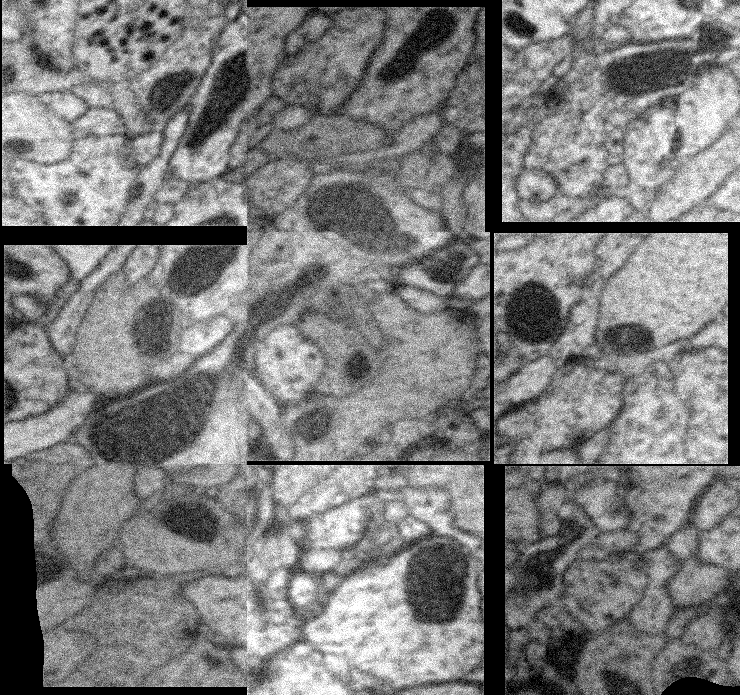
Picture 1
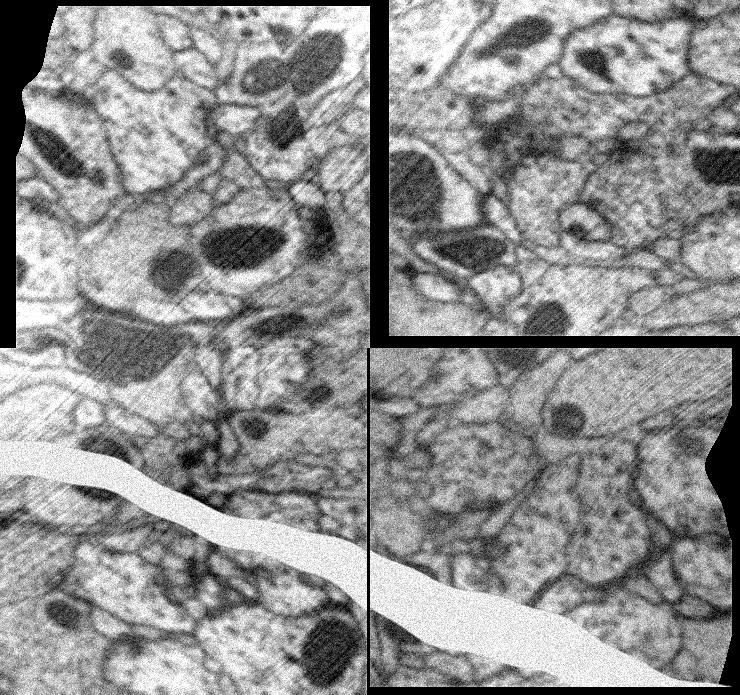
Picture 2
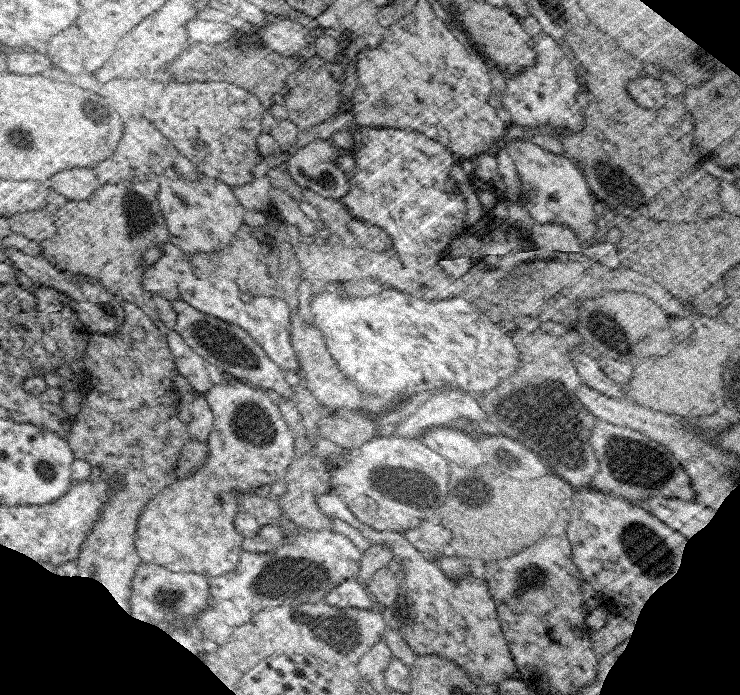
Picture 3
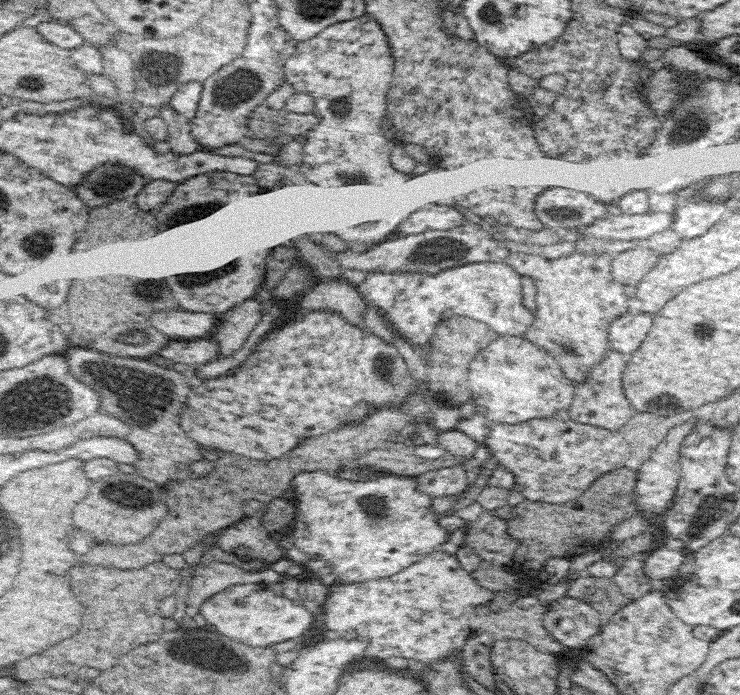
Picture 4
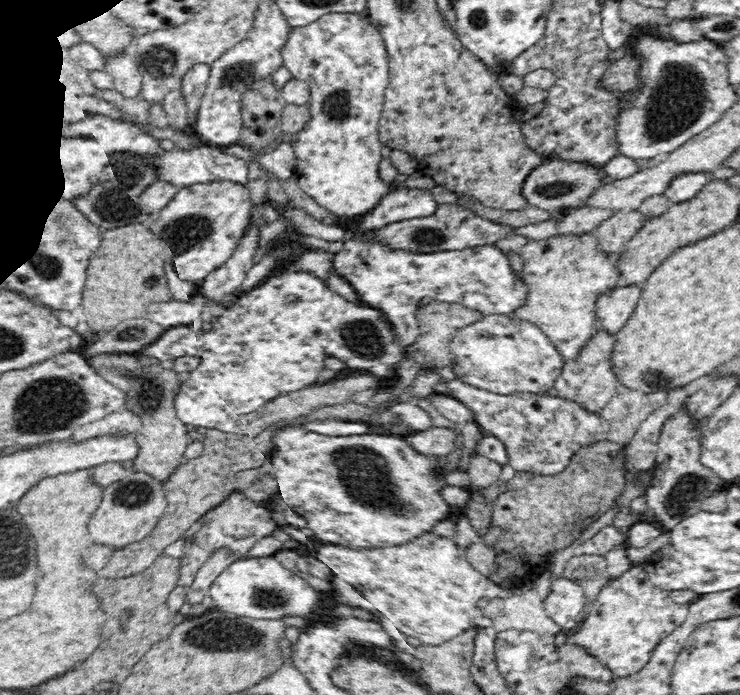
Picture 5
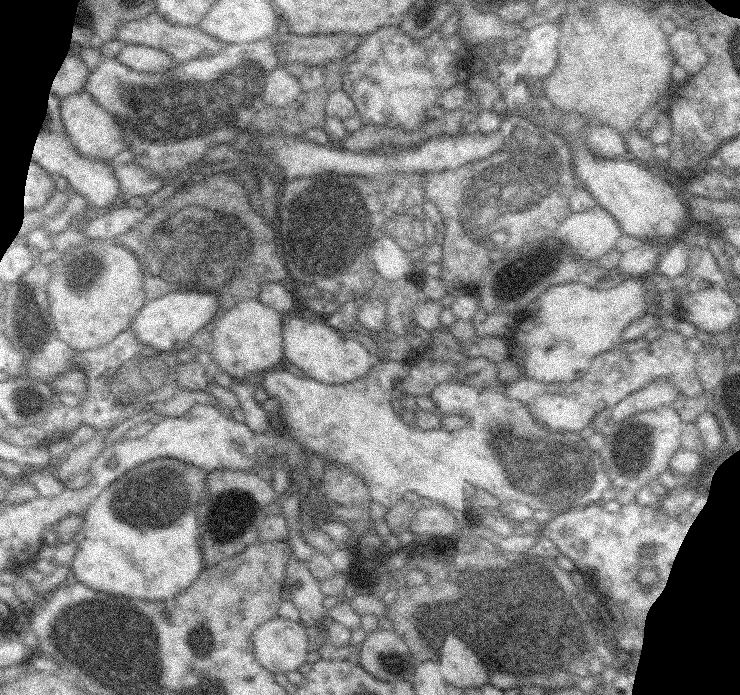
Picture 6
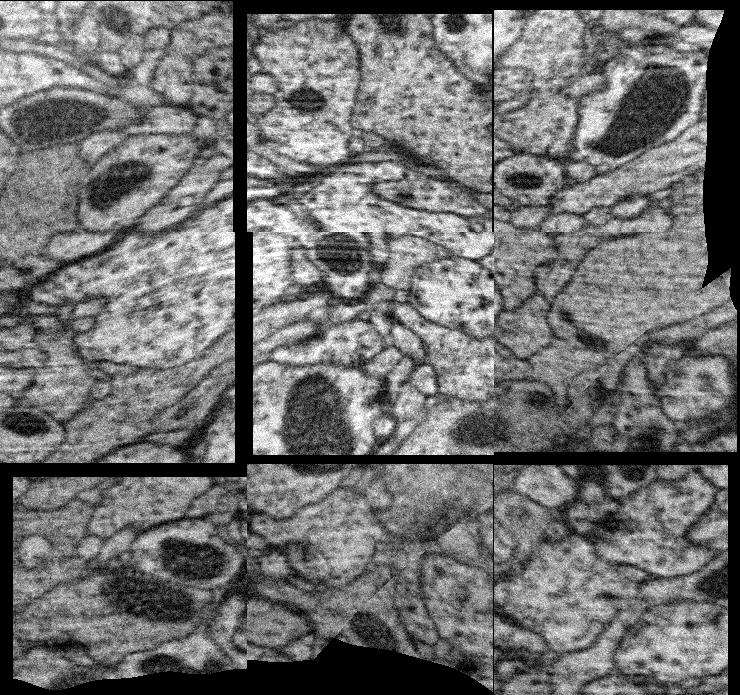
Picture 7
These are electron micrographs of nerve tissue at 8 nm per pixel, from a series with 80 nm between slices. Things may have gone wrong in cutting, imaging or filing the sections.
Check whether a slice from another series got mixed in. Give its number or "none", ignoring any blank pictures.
6

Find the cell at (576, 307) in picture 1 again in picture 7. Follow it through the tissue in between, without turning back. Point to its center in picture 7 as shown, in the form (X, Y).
(522, 330)

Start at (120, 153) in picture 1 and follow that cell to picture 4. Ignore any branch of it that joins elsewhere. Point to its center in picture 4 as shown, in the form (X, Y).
(67, 146)

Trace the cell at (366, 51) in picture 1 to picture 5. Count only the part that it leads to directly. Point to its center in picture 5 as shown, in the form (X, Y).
(345, 59)

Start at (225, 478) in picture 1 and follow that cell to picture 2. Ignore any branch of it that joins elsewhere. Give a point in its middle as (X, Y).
(114, 415)

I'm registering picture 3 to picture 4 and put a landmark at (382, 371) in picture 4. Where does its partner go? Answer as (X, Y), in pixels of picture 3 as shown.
(328, 300)

